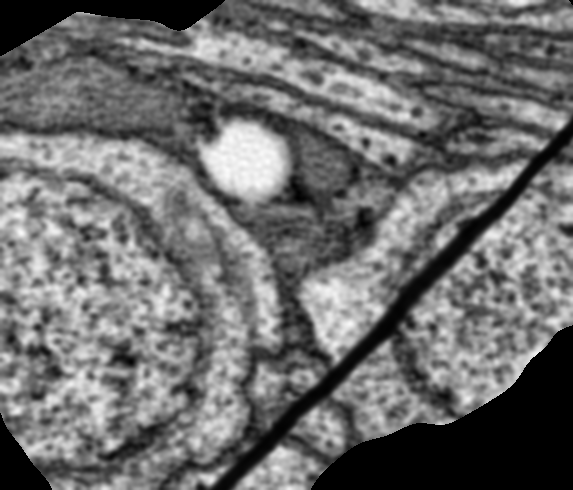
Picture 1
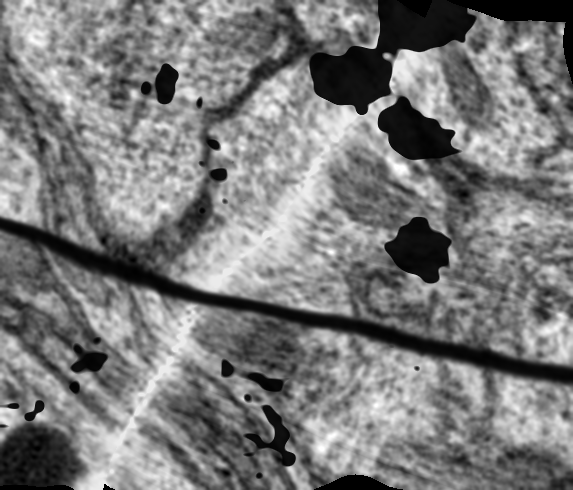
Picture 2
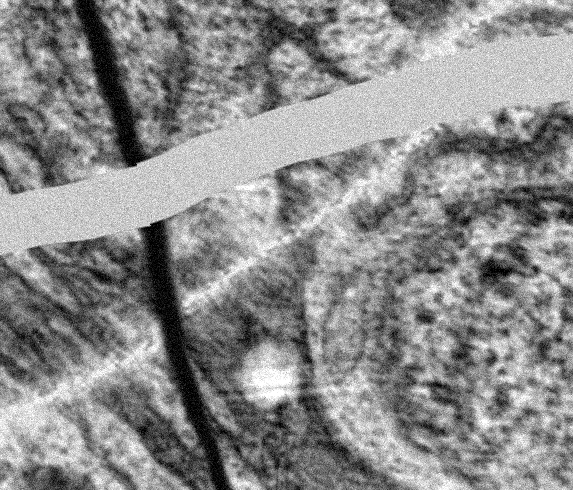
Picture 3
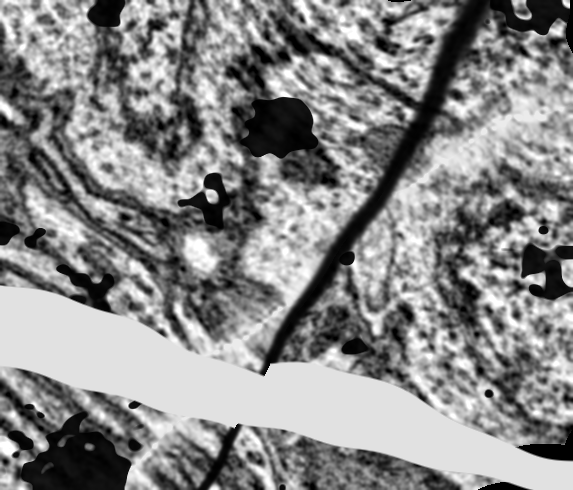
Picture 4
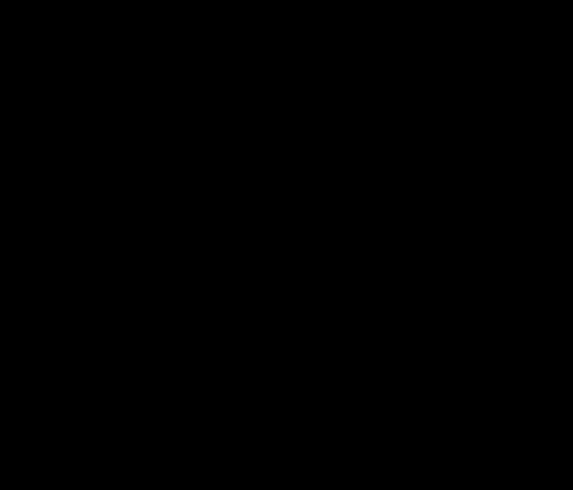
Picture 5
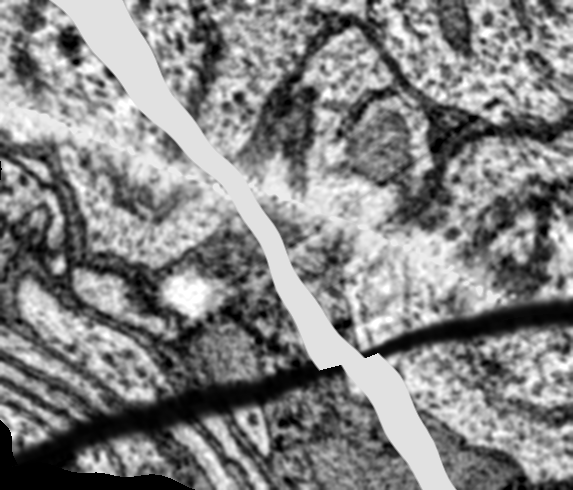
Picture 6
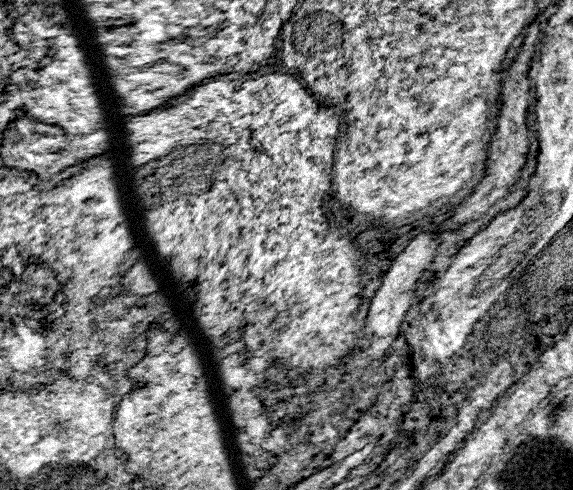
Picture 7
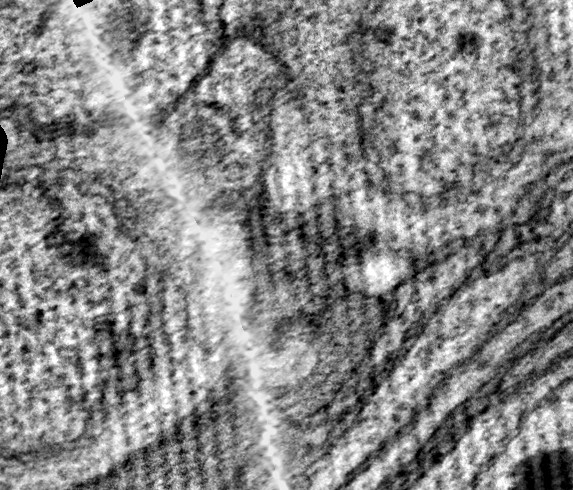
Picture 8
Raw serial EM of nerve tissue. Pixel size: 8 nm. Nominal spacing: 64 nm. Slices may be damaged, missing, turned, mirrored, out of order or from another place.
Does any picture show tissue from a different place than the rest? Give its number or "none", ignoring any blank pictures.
none

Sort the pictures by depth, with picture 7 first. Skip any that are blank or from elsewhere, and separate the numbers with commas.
7, 2, 4, 6, 8, 3, 1

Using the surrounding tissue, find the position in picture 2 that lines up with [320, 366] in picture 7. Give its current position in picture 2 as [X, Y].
[227, 336]

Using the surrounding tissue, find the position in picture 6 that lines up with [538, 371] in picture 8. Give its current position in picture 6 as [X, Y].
[58, 407]

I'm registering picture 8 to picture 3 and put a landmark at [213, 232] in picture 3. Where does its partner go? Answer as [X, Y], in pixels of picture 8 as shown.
[329, 214]

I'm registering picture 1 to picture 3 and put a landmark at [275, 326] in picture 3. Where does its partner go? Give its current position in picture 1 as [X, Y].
[267, 205]

